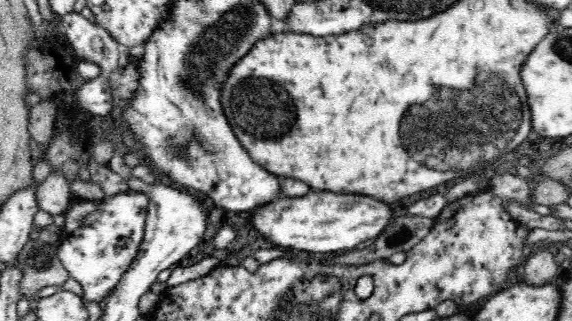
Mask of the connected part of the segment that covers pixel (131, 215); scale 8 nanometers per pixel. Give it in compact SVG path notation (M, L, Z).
M134 188L97 200L71 195L63 213L66 219L56 246L59 260L69 277L83 288L84 304L87 305L90 299L103 303L108 290L116 287L138 257L144 241L148 205L150 200L146 193Z

